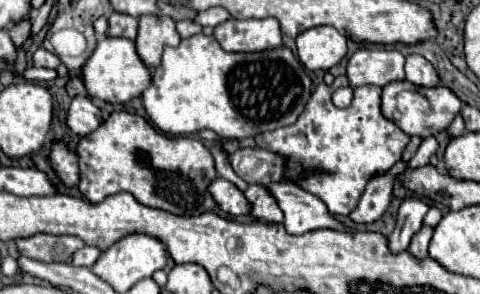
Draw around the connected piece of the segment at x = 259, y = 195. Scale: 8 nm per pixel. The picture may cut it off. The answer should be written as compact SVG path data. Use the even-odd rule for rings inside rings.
M249 185L245 191L245 199L249 199L251 211L249 215L263 223L281 223L283 211L277 207L277 201L263 185Z

